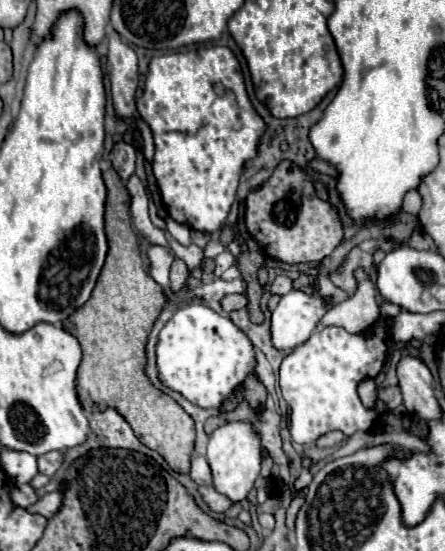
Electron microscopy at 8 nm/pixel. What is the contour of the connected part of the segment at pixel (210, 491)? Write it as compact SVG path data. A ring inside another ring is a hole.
M202 486L202 488L200 488L200 494L202 494L202 498L206 500L206 504L208 504L214 512L226 512L226 510L234 504L228 496L220 494L214 486Z

